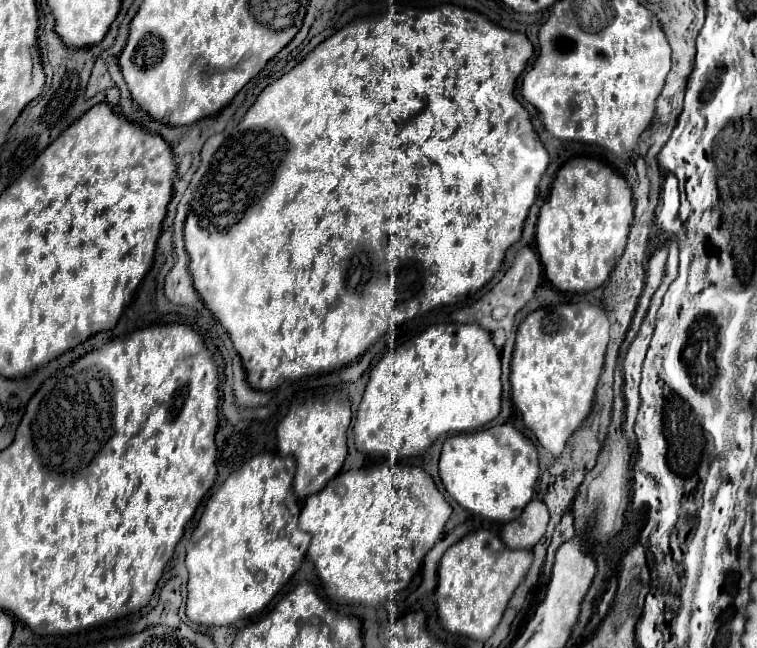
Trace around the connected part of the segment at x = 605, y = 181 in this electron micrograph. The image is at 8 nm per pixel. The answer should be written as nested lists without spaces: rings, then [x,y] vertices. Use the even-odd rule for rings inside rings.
[[[572,157],[558,169],[536,225],[544,275],[560,291],[584,293],[600,287],[624,253],[630,223],[632,191],[624,177],[598,159]]]

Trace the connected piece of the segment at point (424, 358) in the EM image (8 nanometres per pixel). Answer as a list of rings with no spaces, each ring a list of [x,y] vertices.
[[[476,323],[432,325],[418,337],[389,350],[370,371],[370,381],[356,411],[354,443],[365,455],[365,466],[373,466],[374,458],[397,462],[404,457],[422,455],[448,431],[474,431],[496,419],[502,393],[500,375],[500,351],[494,347],[490,333]]]

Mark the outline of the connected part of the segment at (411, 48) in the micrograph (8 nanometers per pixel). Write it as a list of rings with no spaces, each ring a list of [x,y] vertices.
[[[442,5],[438,9],[404,9],[398,13],[390,13],[378,19],[362,17],[362,19],[354,19],[338,31],[332,37],[328,37],[326,41],[322,41],[312,53],[308,53],[292,71],[288,71],[286,75],[282,75],[280,79],[276,79],[274,83],[270,83],[254,101],[254,105],[248,109],[248,113],[244,115],[244,119],[238,123],[236,131],[232,133],[232,137],[226,139],[226,143],[216,151],[208,173],[202,177],[200,185],[196,187],[196,193],[190,201],[190,211],[186,217],[186,225],[184,225],[184,241],[186,241],[186,253],[190,257],[190,265],[188,271],[192,273],[196,291],[200,293],[204,305],[212,311],[212,315],[220,321],[220,325],[228,331],[234,349],[238,351],[238,355],[242,357],[242,365],[246,369],[246,379],[248,383],[258,389],[258,391],[270,391],[276,389],[278,385],[282,385],[288,379],[302,379],[302,377],[310,377],[316,373],[330,373],[330,371],[338,371],[342,367],[346,367],[348,363],[354,363],[360,355],[364,355],[390,327],[410,321],[420,313],[426,313],[438,305],[452,305],[456,303],[460,297],[464,295],[474,295],[478,289],[482,289],[492,277],[494,273],[500,269],[502,259],[506,249],[516,243],[522,235],[522,227],[528,215],[528,209],[532,207],[534,199],[536,199],[536,189],[538,189],[538,181],[542,177],[542,173],[548,167],[548,153],[544,149],[544,145],[540,143],[532,123],[530,123],[530,115],[528,111],[518,103],[518,99],[514,97],[514,85],[518,75],[522,73],[522,69],[526,67],[528,59],[532,57],[532,45],[526,39],[526,35],[522,33],[514,33],[514,31],[506,31],[502,27],[496,27],[494,23],[490,23],[486,17],[480,17],[480,13],[472,13],[470,9],[464,9],[458,5]]]

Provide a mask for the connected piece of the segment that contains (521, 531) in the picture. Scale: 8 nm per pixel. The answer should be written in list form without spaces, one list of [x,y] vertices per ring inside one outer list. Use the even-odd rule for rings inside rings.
[[[532,499],[518,519],[502,527],[502,541],[510,549],[532,549],[544,537],[546,525],[548,507],[540,499]]]

